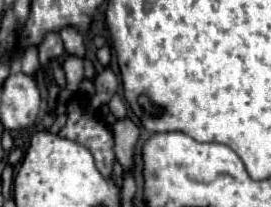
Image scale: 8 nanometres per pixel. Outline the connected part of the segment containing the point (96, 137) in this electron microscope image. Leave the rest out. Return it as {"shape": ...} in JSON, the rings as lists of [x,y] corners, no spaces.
{"shape":[[[73,100],[69,104],[67,124],[61,128],[59,134],[87,146],[97,162],[99,172],[107,178],[113,176],[113,134],[99,116],[87,116],[79,100]]]}

